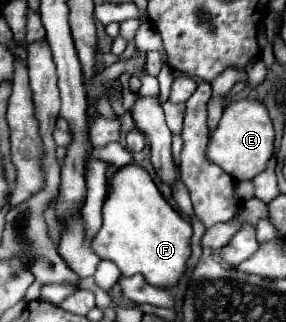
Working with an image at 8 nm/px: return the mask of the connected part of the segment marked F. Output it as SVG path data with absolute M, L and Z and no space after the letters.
M130 162L130 164L116 170L114 178L108 180L108 198L104 202L102 212L104 212L104 222L102 222L102 228L98 230L98 234L94 236L94 252L100 258L114 262L118 266L118 270L122 272L122 276L142 274L152 286L170 288L170 286L176 286L180 282L180 278L186 272L186 260L192 254L192 250L190 250L192 224L188 220L184 220L162 198L160 190L156 188L150 174L142 166L138 166L136 162Z

